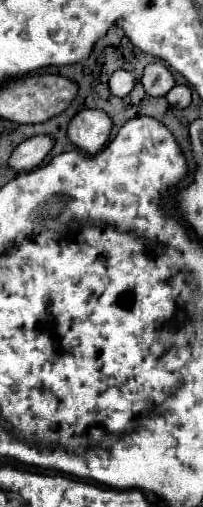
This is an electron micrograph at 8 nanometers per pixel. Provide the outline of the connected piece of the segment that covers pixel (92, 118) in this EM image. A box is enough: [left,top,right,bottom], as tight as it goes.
[68,109,112,155]

